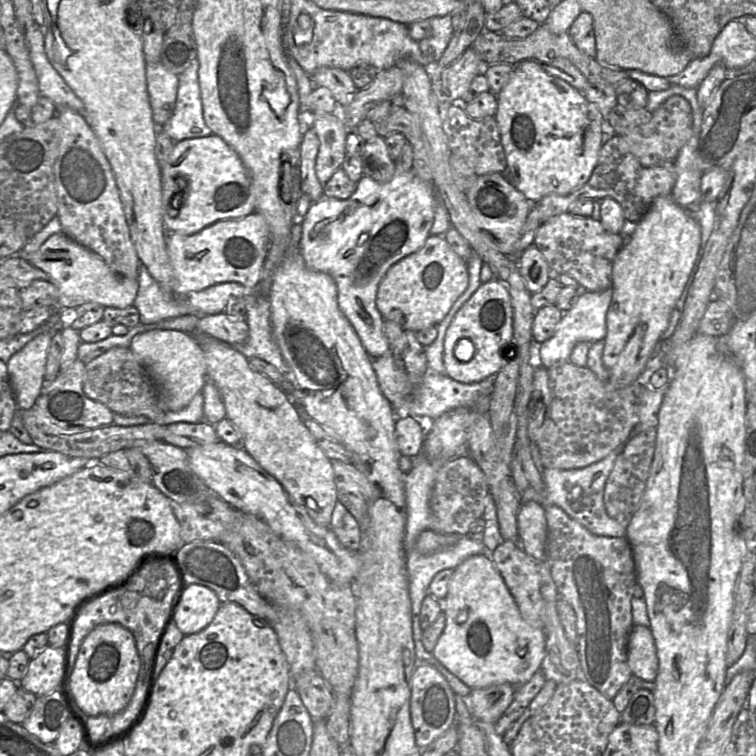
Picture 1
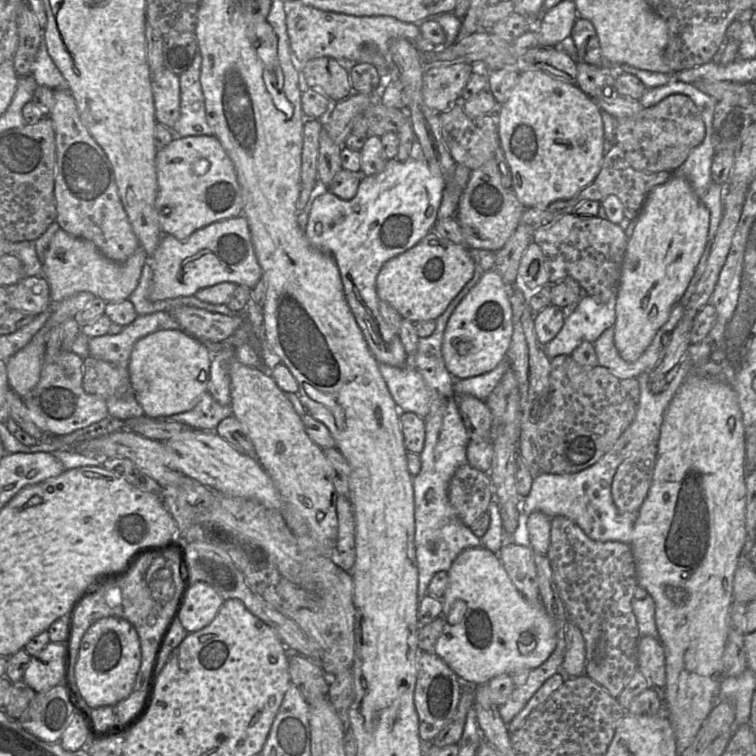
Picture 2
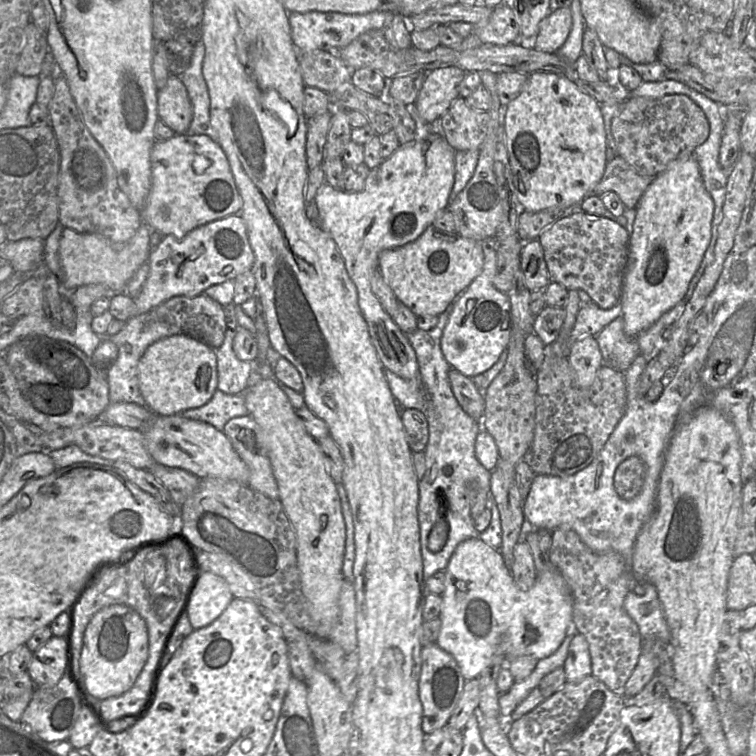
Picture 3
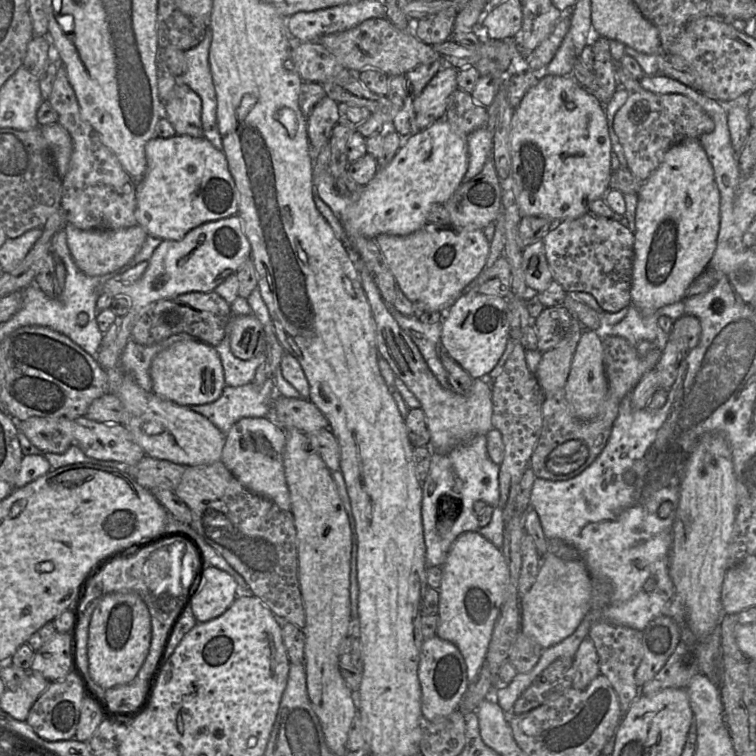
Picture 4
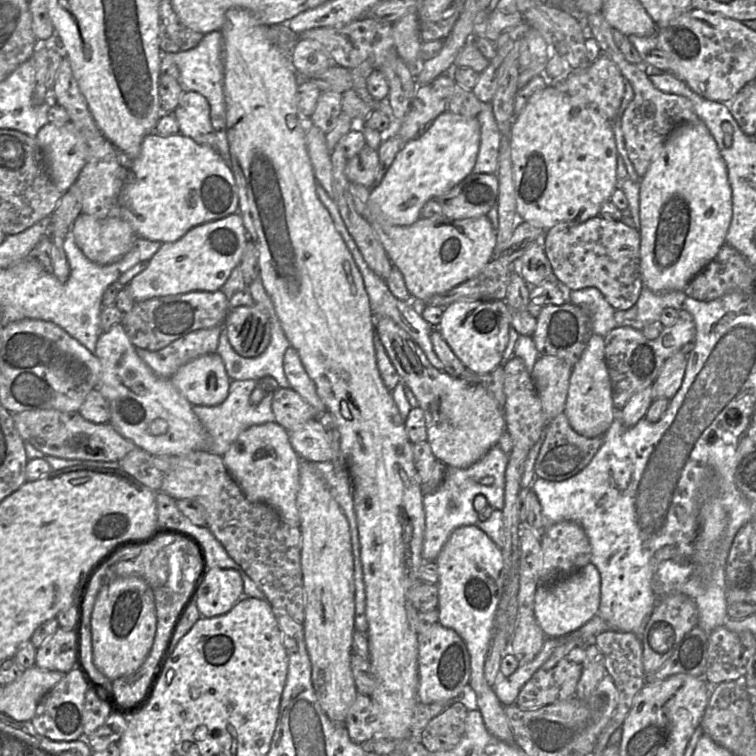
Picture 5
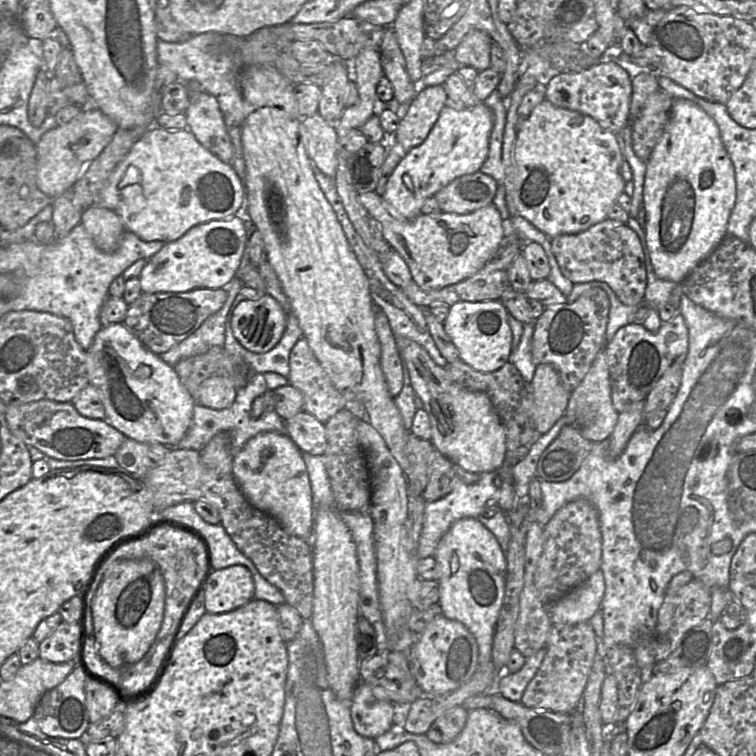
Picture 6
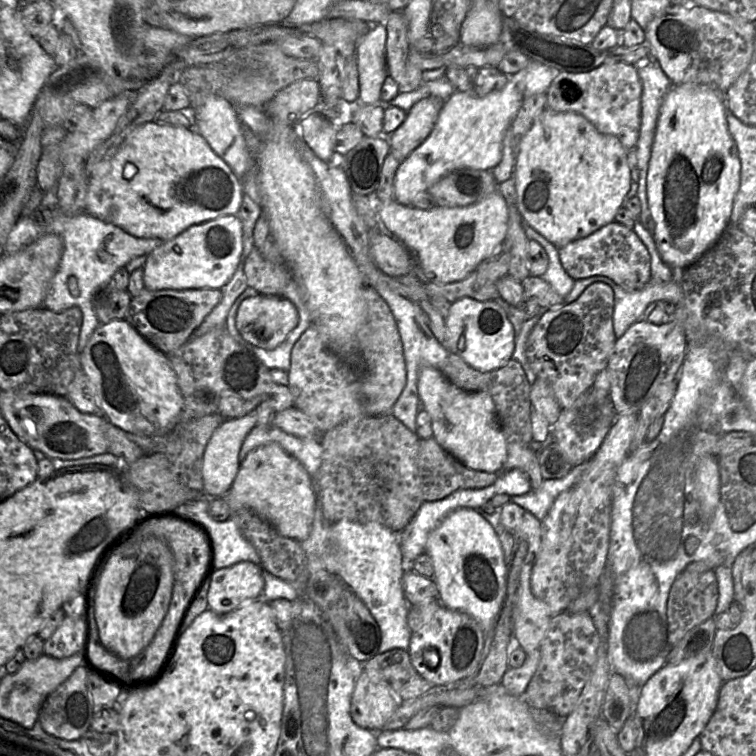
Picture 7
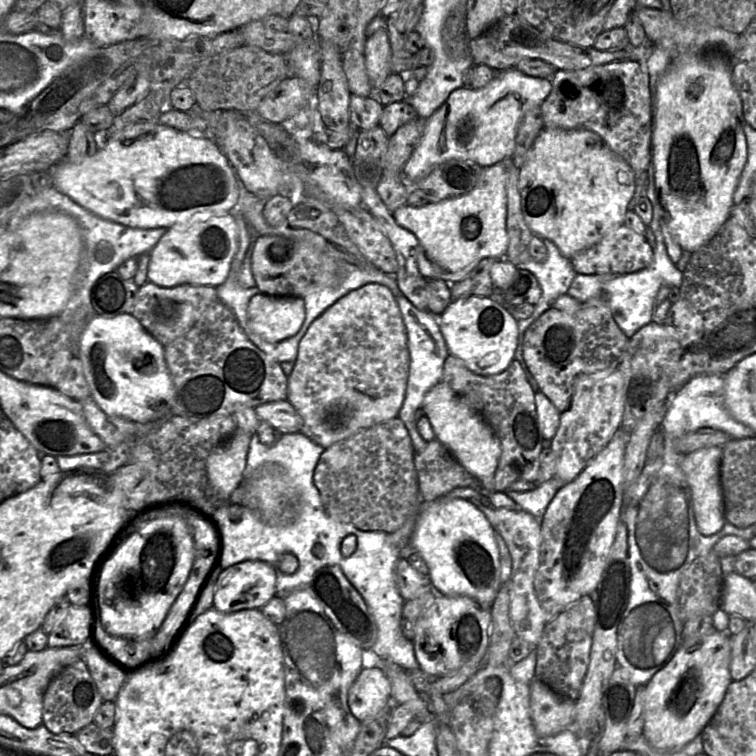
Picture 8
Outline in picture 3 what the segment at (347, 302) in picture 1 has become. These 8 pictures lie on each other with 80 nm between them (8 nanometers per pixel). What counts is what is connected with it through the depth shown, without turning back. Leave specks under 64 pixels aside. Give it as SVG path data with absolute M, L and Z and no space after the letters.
M439 122L437 126L435 131L432 127L421 127L416 139L400 145L389 158L369 172L359 192L347 193L324 182L314 197L320 227L335 241L347 273L357 288L358 305L381 364L398 376L421 384L415 350L375 295L373 276L383 250L416 240L433 224L437 213L449 206L455 180L456 151L439 131Z

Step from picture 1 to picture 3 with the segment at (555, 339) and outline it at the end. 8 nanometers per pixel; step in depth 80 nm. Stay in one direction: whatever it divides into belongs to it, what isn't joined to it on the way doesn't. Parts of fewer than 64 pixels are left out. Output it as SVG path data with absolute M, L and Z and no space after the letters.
M581 302L574 328L571 332L572 341L576 342L582 337L596 336L608 324L621 316L620 302L610 309L602 309L595 302Z

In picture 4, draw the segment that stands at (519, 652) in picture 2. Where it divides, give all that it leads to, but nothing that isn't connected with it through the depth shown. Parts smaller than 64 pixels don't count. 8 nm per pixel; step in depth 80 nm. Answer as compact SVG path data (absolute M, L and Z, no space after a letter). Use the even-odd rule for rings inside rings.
M470 531L464 532L455 540L441 568L437 636L458 647L464 657L470 683L477 678L486 659L509 583L508 565L501 549L479 532ZM552 553L541 558L535 583L520 598L521 632L534 639L543 649L570 636L591 610L592 577L580 560L562 560Z

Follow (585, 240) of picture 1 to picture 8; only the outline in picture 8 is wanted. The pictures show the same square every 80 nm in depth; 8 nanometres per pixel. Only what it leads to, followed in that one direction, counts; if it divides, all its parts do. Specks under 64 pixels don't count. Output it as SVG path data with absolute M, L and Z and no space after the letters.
M622 224L607 234L599 243L577 253L569 260L577 274L627 275L649 267L653 261L653 250L644 235Z

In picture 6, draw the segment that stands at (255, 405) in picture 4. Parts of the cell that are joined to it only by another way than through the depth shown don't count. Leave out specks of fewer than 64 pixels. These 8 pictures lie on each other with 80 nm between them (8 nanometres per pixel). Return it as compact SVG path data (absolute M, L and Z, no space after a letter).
M256 374L246 386L237 389L233 404L222 410L214 410L200 405L194 405L191 426L182 440L171 448L193 449L202 451L208 442L218 433L227 431L231 434L231 454L235 456L244 444L263 432L278 432L286 434L285 421L275 412L265 412L258 418L251 416L251 405L255 398L268 390L263 374Z

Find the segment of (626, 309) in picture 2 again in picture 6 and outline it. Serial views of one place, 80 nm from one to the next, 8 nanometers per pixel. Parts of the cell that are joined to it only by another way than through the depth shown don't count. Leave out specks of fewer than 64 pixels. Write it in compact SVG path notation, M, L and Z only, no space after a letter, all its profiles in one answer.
M675 99L663 134L647 161L644 180L645 238L649 259L658 278L681 283L728 234L728 222L736 201L734 167L716 122L699 106Z

